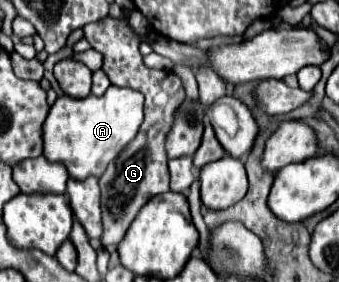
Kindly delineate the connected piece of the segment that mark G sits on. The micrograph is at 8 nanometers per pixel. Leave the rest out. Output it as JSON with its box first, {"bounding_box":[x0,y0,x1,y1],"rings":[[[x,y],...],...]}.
{"bounding_box":[84,18,186,244],"rings":[[[110,18],[92,22],[84,26],[84,36],[88,38],[90,46],[104,56],[102,70],[108,74],[110,82],[114,86],[126,86],[134,88],[144,94],[144,122],[132,142],[124,146],[124,150],[118,154],[118,158],[108,164],[106,172],[100,176],[98,184],[102,190],[102,244],[118,244],[140,208],[156,194],[168,192],[170,176],[168,176],[168,156],[164,150],[166,134],[172,126],[172,114],[176,106],[186,98],[180,78],[174,72],[162,72],[162,70],[150,70],[142,62],[142,54],[138,50],[140,36],[130,28],[126,18]]]}

